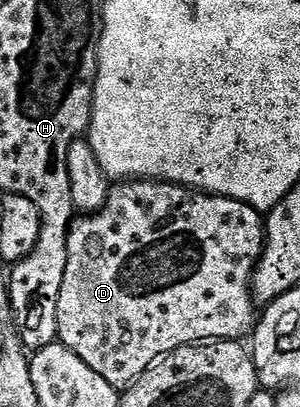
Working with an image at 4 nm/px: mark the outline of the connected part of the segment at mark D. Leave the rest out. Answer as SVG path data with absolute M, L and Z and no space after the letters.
M122 180L109 187L106 202L94 214L83 213L75 217L68 232L68 268L64 268L64 284L60 284L60 304L56 312L58 342L67 346L92 372L104 376L108 384L125 388L134 382L147 368L160 358L165 358L181 346L192 346L215 340L242 340L256 325L256 303L252 293L254 267L266 247L266 224L263 215L235 198L219 194L207 194L192 190L189 186L177 186L174 182L157 180Z

